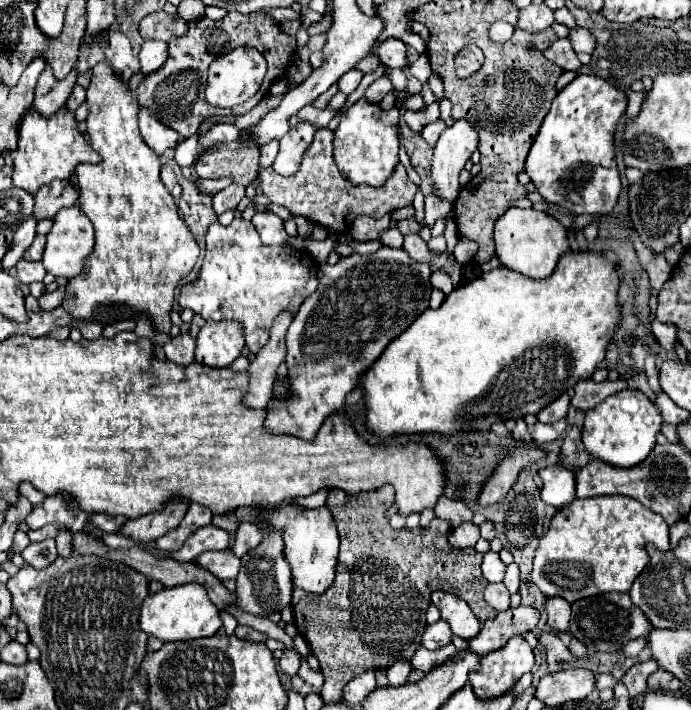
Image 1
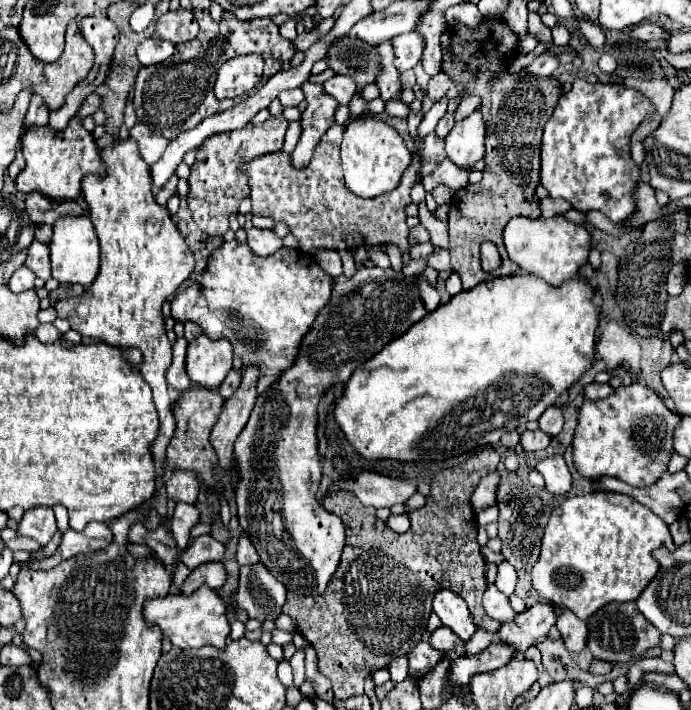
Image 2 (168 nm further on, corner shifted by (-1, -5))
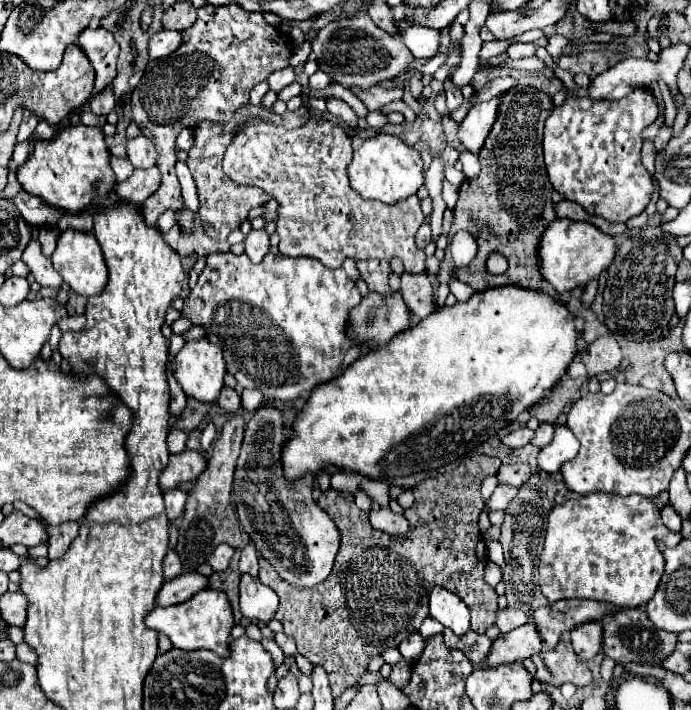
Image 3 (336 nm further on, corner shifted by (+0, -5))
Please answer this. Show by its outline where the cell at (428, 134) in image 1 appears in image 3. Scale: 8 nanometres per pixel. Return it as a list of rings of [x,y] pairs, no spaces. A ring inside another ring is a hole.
[[[451,77],[443,83],[445,85],[445,97],[447,97],[447,107],[449,107],[449,111],[453,111],[453,109],[457,109],[461,103],[463,103],[463,95],[461,95],[461,89],[457,87],[457,85],[453,85],[453,81],[451,81]]]

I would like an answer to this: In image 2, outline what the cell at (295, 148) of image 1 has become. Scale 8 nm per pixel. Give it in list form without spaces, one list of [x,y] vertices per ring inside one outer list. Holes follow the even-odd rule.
[[[306,81],[300,85],[300,89],[304,91],[308,107],[300,119],[300,125],[302,125],[300,141],[296,149],[290,153],[290,161],[294,169],[308,167],[320,137],[326,133],[328,127],[334,125],[334,109],[338,107],[338,103],[332,101],[328,93],[324,93],[324,85],[320,83]]]

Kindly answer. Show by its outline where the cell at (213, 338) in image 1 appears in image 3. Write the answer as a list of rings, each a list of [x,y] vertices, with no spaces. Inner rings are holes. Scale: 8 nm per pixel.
[[[209,339],[187,341],[175,355],[171,371],[187,397],[215,401],[225,377],[223,353],[217,345],[209,343]]]

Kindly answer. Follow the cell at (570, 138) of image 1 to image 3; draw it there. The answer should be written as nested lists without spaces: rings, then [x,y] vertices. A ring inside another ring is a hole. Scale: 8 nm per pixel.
[[[637,87],[627,97],[617,101],[589,101],[589,97],[567,97],[563,105],[555,107],[545,121],[543,131],[543,155],[549,181],[555,191],[565,199],[579,203],[589,215],[599,215],[613,223],[625,223],[627,219],[645,211],[655,191],[651,175],[641,165],[641,131],[651,125],[659,115],[657,101],[649,89]]]

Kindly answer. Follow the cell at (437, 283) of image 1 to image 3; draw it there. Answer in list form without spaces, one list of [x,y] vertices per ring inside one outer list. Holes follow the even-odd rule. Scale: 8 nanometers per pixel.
[[[529,87],[511,89],[505,95],[501,95],[499,121],[495,121],[483,149],[479,151],[481,171],[475,179],[463,181],[459,201],[455,205],[455,223],[451,227],[451,235],[455,235],[459,229],[473,233],[479,245],[479,255],[471,265],[457,269],[448,245],[444,250],[444,259],[440,261],[438,275],[440,283],[449,285],[451,273],[454,271],[459,281],[471,285],[475,291],[487,291],[501,285],[515,285],[521,289],[541,291],[543,275],[539,271],[539,259],[537,259],[539,239],[543,231],[549,227],[549,223],[557,219],[555,205],[551,201],[553,187],[549,183],[541,153],[543,123],[551,111],[553,111],[551,97],[537,89]],[[493,251],[505,255],[509,265],[521,265],[521,281],[513,279],[511,273],[489,275],[485,271],[485,261]]]

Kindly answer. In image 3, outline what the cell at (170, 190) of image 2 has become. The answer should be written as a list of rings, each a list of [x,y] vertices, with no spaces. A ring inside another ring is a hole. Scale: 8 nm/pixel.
[[[207,3],[197,11],[197,21],[191,29],[183,33],[183,43],[177,51],[163,59],[155,59],[147,63],[145,75],[135,87],[131,95],[131,107],[133,107],[133,121],[139,125],[141,133],[147,135],[147,139],[157,149],[157,167],[161,171],[161,185],[159,189],[141,205],[143,219],[149,227],[157,225],[157,219],[167,209],[179,209],[181,207],[181,185],[175,175],[175,139],[181,129],[193,129],[199,121],[229,121],[233,113],[243,105],[249,103],[249,91],[255,83],[265,81],[271,73],[285,69],[289,65],[291,55],[291,39],[277,27],[271,27],[265,23],[261,13],[245,11],[237,3],[215,7]]]

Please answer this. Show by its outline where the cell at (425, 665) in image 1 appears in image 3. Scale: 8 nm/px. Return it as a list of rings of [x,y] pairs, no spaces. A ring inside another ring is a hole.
[[[415,631],[415,633],[411,633],[407,639],[403,639],[401,643],[399,643],[399,651],[401,651],[401,655],[413,665],[419,657],[421,657],[421,653],[423,653],[423,645],[425,645],[425,639]]]

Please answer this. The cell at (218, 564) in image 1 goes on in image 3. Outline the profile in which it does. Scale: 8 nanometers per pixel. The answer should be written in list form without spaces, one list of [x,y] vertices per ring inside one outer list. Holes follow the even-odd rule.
[[[185,573],[179,575],[171,581],[165,581],[159,595],[155,597],[155,605],[159,607],[167,607],[167,605],[177,605],[183,603],[187,599],[191,599],[197,591],[201,591],[203,587],[207,587],[209,579],[199,575],[199,573]]]

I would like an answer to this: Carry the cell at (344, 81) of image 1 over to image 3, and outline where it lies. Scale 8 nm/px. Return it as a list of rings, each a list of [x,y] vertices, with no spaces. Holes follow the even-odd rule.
[[[317,71],[309,77],[311,91],[323,91],[325,87],[329,87],[329,83],[331,83],[331,77],[327,77],[327,73],[323,73],[323,71]]]

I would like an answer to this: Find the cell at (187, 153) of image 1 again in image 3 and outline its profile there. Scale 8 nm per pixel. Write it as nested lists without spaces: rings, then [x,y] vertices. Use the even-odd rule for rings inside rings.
[[[183,129],[181,133],[179,133],[179,137],[177,137],[177,149],[181,149],[181,151],[189,151],[191,147],[193,147],[193,131],[189,129]]]

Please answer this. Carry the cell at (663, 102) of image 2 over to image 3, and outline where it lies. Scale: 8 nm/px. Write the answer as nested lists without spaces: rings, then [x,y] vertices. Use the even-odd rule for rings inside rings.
[[[663,125],[661,131],[659,131],[659,135],[657,135],[657,139],[655,139],[655,151],[663,153],[665,147],[667,147],[667,143],[669,143],[669,139],[671,139],[671,129],[667,125]]]

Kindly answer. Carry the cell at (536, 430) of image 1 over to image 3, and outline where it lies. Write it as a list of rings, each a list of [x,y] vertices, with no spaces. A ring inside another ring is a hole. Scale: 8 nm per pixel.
[[[521,427],[521,429],[517,429],[517,431],[509,433],[509,435],[505,435],[505,437],[501,439],[501,443],[503,443],[503,445],[507,445],[507,447],[511,447],[511,449],[525,447],[525,445],[531,441],[531,437],[533,437],[533,435],[535,435],[535,433],[533,433],[531,429]]]

